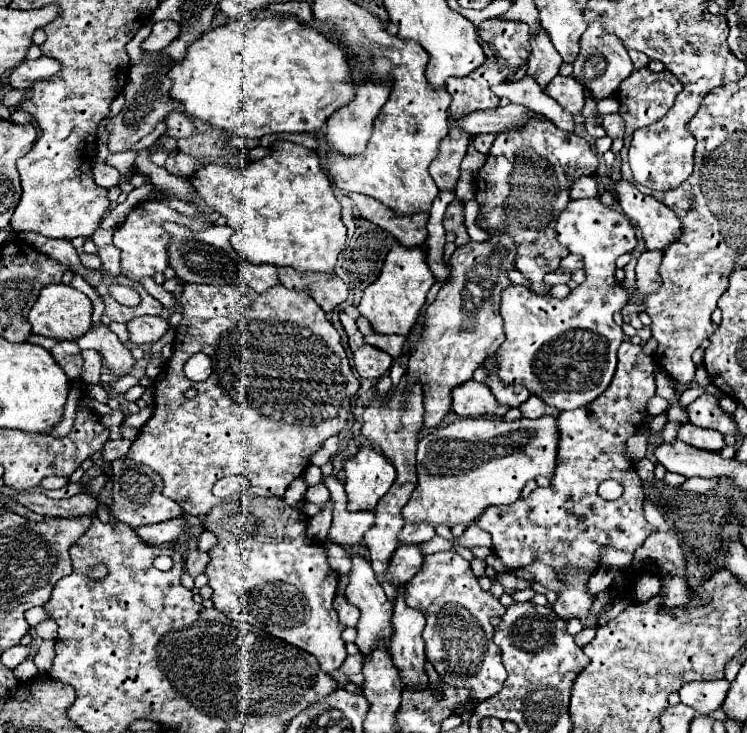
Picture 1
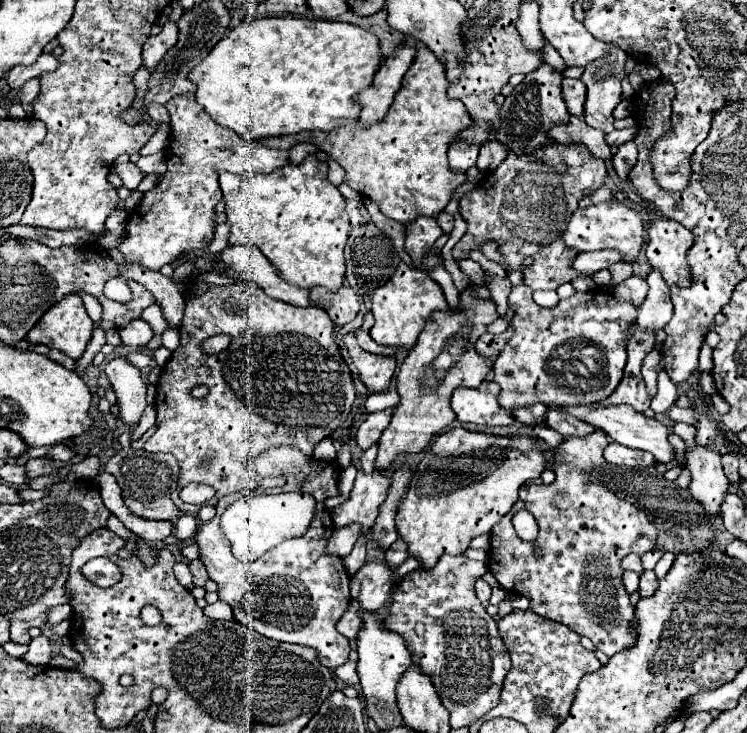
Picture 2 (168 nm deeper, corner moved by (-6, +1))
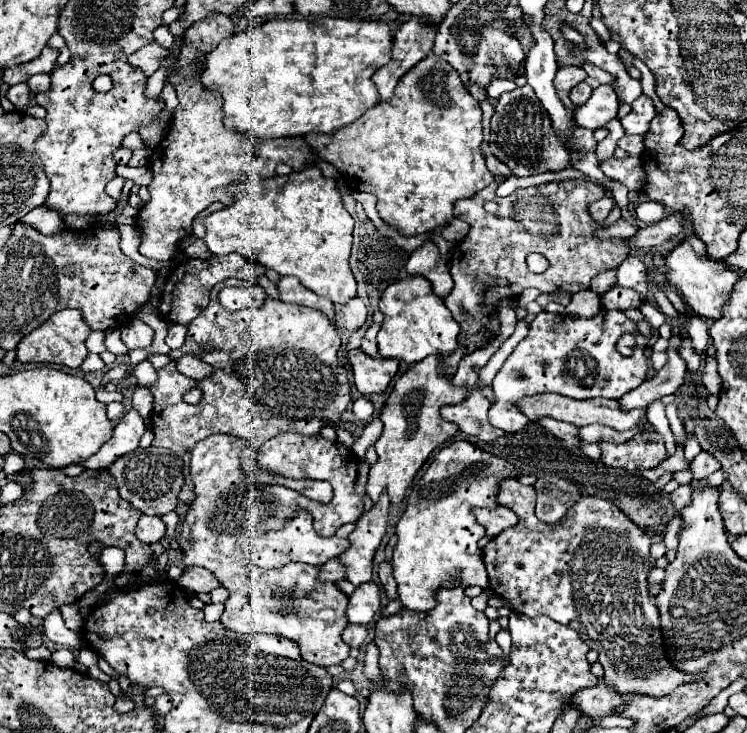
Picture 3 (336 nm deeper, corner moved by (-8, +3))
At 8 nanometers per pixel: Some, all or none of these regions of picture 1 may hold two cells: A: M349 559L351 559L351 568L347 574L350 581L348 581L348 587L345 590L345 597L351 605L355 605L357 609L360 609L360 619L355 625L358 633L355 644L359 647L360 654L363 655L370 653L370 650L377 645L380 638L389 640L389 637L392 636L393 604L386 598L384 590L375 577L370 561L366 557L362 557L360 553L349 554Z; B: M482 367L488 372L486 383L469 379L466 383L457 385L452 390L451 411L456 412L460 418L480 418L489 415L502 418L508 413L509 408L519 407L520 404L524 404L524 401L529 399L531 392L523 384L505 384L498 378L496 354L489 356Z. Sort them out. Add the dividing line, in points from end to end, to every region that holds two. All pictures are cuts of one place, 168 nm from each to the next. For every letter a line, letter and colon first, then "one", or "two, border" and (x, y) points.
A: one
B: two, border (486, 383), (493, 396), (508, 408)

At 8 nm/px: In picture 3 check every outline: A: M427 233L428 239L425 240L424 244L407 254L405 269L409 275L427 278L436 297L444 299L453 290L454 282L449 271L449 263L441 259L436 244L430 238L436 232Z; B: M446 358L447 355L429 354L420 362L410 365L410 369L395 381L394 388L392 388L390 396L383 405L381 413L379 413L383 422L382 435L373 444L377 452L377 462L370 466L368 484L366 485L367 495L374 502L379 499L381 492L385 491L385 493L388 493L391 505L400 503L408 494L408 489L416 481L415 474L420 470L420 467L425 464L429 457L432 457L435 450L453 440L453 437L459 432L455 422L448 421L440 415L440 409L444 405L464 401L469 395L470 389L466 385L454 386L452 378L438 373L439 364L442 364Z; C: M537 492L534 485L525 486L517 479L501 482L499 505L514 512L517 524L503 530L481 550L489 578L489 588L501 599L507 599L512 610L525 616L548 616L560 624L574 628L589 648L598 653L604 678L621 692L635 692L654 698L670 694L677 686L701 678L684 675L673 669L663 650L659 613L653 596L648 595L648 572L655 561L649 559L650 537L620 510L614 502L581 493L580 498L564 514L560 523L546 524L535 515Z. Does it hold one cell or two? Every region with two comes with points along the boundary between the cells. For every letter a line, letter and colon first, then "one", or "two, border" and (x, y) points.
A: one
B: one
C: one

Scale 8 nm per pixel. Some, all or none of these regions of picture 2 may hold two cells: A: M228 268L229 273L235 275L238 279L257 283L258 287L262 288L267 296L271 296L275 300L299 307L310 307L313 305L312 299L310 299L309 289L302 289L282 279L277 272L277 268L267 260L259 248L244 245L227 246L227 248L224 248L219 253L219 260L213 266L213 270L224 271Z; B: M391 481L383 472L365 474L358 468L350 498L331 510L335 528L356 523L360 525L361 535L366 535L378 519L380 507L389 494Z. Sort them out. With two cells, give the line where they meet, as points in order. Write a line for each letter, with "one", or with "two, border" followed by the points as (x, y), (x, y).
A: one
B: one

